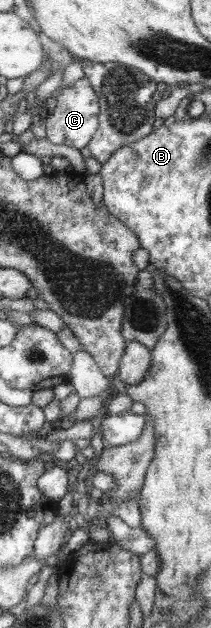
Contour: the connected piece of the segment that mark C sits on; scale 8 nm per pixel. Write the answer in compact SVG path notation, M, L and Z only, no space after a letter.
M83 77L73 84L62 87L62 92L56 97L56 107L52 114L45 119L47 138L55 145L70 145L74 149L84 149L90 145L92 137L99 129L99 115L102 108L99 105L99 96L91 81Z

